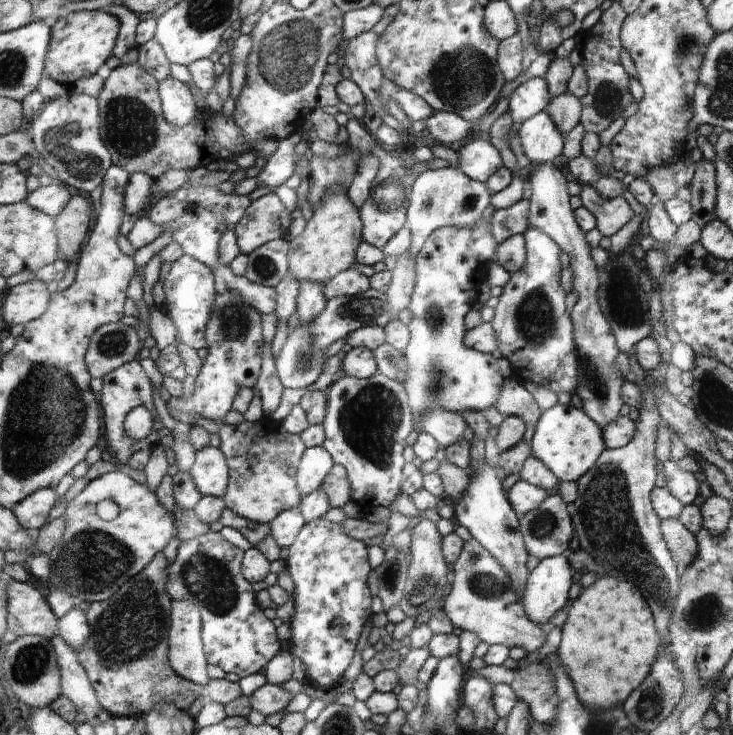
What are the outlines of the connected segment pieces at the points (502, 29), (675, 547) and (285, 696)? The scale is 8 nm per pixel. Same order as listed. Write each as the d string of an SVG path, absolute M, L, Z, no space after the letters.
M490 1L485 11L485 26L501 42L517 34L517 20L505 1Z
M678 519L661 522L664 541L673 556L673 562L678 564L688 562L697 552L695 536L692 535Z
M267 683L250 698L250 704L253 710L268 717L273 714L284 714L293 697L284 686Z

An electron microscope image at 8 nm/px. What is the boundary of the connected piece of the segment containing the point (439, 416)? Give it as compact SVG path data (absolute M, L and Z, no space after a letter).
M433 409L427 411L423 417L421 430L436 439L440 448L446 449L463 438L466 428L467 423L463 420L462 415Z

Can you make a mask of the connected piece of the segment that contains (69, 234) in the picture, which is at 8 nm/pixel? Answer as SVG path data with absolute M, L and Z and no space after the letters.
M74 196L68 207L57 217L61 259L69 264L79 260L84 242L90 235L92 204L84 196Z

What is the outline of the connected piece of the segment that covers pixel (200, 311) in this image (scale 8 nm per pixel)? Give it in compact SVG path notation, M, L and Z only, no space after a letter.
M185 255L174 264L165 282L169 315L178 326L179 336L183 343L192 346L196 351L207 346L205 331L211 320L211 315L214 314L215 297L219 289L210 268L189 255Z

